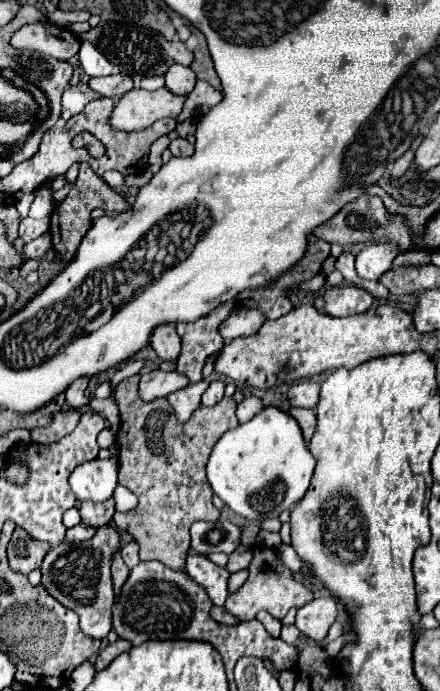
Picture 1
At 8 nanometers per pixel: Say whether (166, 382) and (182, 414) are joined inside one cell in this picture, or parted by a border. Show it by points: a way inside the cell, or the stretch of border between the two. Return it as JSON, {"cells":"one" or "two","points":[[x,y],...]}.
{"cells":"two","points":[[166,398],[169,394],[174,393],[174,391],[184,389],[184,387],[187,387],[190,383]]}

